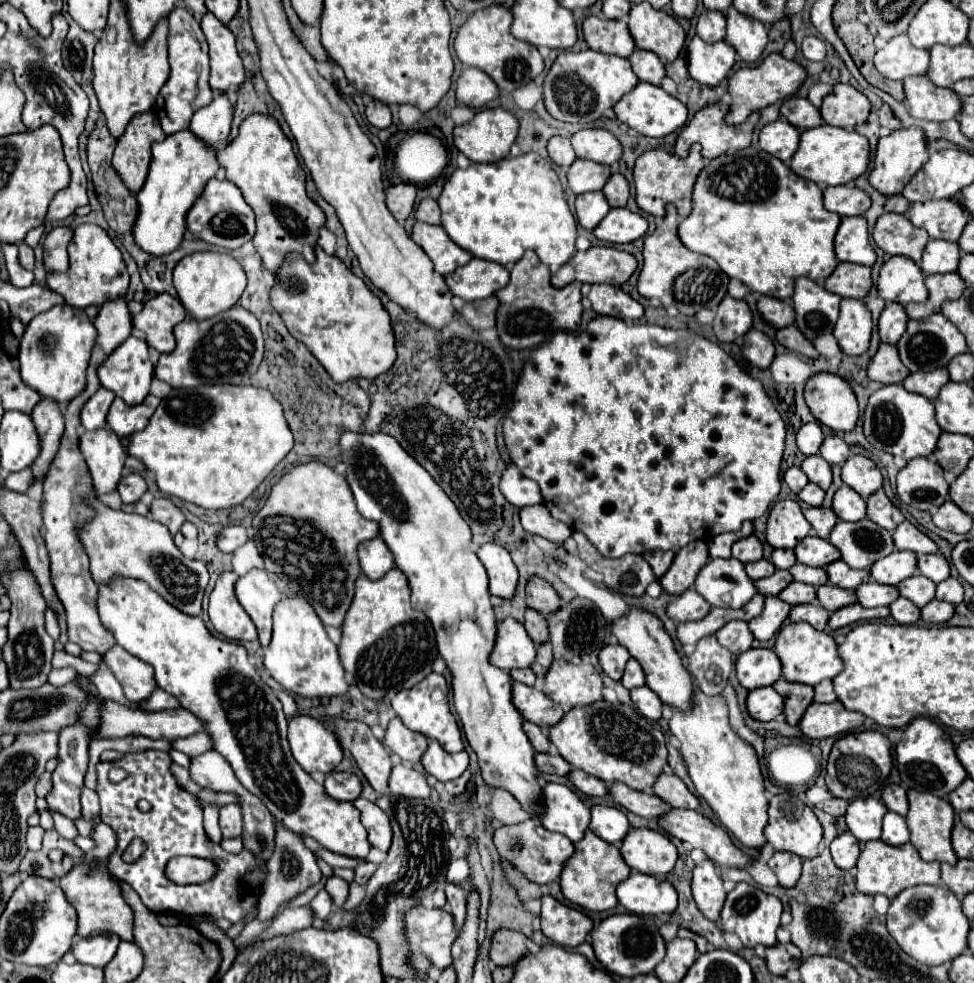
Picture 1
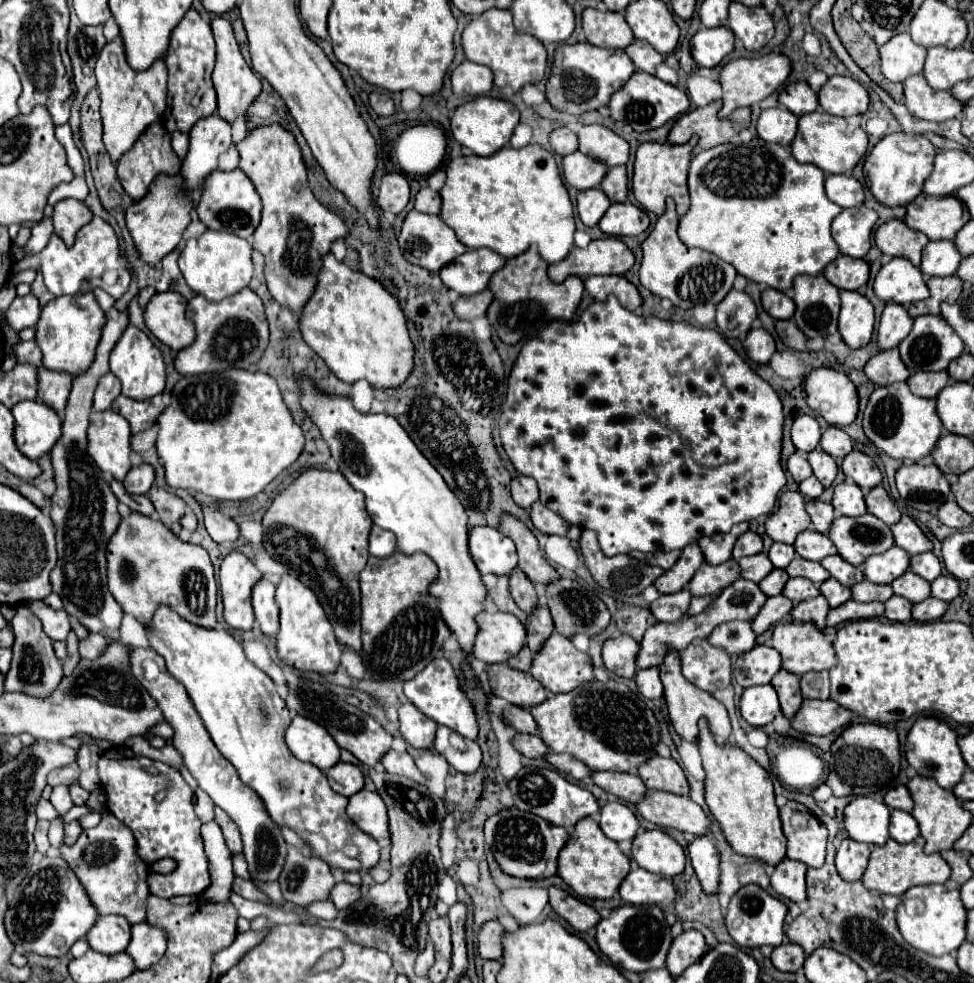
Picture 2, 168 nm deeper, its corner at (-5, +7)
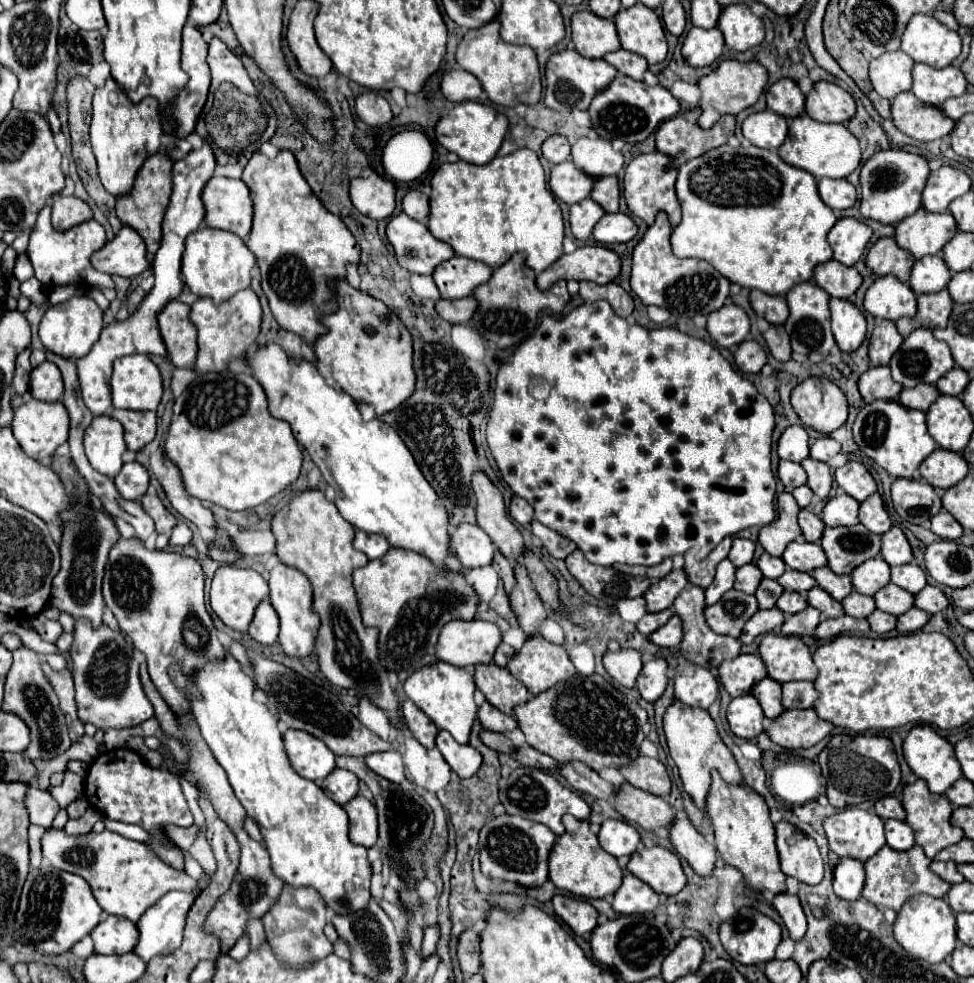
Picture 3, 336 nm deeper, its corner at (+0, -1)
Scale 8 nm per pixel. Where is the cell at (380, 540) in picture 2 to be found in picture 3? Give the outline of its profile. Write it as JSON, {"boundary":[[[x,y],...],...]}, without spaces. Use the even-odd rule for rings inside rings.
{"boundary":[[[355,530],[353,548],[355,548],[355,550],[361,550],[369,560],[375,560],[375,558],[381,558],[381,556],[387,554],[389,544],[387,544],[385,536],[379,536],[379,534],[367,534],[367,532]]]}

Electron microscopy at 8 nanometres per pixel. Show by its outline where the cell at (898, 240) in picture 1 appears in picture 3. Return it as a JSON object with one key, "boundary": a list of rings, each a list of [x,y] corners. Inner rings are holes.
{"boundary":[[[879,238],[869,248],[865,264],[875,276],[891,274],[901,282],[909,282],[909,274],[915,264],[915,258],[903,248],[899,248],[893,238]]]}

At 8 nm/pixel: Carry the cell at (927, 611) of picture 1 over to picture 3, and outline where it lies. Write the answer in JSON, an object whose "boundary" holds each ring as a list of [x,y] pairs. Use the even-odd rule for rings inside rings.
{"boundary":[[[911,608],[911,610],[907,610],[905,614],[901,614],[897,618],[897,630],[903,632],[903,634],[917,632],[917,630],[921,630],[925,626],[927,620],[929,620],[929,614],[927,612],[923,612],[919,608]]]}

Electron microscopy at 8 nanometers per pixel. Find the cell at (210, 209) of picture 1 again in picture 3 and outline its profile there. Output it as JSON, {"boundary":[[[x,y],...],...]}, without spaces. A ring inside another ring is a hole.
{"boundary":[[[213,176],[203,190],[205,224],[209,228],[229,230],[245,238],[251,230],[253,204],[251,192],[243,180]]]}

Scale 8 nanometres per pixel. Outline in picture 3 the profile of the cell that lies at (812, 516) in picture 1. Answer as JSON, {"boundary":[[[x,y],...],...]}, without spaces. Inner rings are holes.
{"boundary":[[[801,510],[799,512],[799,526],[801,526],[801,532],[803,532],[803,538],[807,542],[819,542],[823,530],[825,530],[825,524],[821,518],[817,518],[813,512],[809,510]]]}

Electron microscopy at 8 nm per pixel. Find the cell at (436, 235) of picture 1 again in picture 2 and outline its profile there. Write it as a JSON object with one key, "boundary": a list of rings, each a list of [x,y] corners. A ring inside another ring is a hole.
{"boundary":[[[412,210],[402,226],[402,232],[398,236],[398,244],[400,250],[404,254],[404,258],[416,266],[422,266],[426,270],[440,270],[444,268],[444,264],[450,264],[456,256],[460,256],[462,252],[466,252],[468,248],[456,238],[456,234],[452,232],[452,228],[448,228],[438,216],[430,216],[430,214],[422,214]]]}

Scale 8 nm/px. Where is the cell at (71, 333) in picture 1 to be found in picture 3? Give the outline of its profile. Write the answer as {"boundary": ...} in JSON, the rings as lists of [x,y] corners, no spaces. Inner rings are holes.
{"boundary":[[[73,296],[67,302],[47,308],[39,326],[39,336],[47,350],[61,356],[79,358],[85,356],[91,350],[91,346],[99,340],[101,328],[103,328],[103,310],[95,304],[95,300],[89,296]]]}

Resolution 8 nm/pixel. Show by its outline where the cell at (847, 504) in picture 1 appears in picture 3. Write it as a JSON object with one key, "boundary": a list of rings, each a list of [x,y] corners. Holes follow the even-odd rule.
{"boundary":[[[847,494],[833,496],[823,508],[825,526],[853,526],[857,524],[859,502]]]}

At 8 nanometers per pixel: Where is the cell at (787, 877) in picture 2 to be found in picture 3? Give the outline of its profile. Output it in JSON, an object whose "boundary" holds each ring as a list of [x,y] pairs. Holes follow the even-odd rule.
{"boundary":[[[777,894],[775,900],[773,900],[773,908],[783,918],[785,928],[789,930],[789,938],[795,940],[795,942],[803,940],[803,936],[807,932],[807,922],[805,922],[803,908],[799,904],[799,898],[789,896],[789,894]]]}

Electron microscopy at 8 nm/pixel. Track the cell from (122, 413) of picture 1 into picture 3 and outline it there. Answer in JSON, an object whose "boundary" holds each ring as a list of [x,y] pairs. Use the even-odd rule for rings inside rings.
{"boundary":[[[113,410],[111,416],[115,416],[123,424],[127,450],[137,452],[137,450],[141,450],[145,444],[149,444],[155,438],[155,426],[157,426],[155,412]]]}

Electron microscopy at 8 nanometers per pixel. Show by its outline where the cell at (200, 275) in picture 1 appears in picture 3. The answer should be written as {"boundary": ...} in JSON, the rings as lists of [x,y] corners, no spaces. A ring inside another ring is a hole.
{"boundary":[[[203,226],[191,236],[187,236],[181,272],[183,272],[183,280],[187,288],[197,296],[209,296],[217,304],[229,300],[239,290],[249,288],[253,266],[255,266],[253,252],[233,232]]]}

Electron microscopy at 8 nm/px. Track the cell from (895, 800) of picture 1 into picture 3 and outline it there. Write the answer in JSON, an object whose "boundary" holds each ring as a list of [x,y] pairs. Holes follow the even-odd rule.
{"boundary":[[[885,796],[881,800],[875,802],[875,812],[879,818],[883,820],[889,820],[889,818],[895,818],[895,820],[905,820],[905,810],[901,806],[901,802],[895,798],[895,796]]]}

